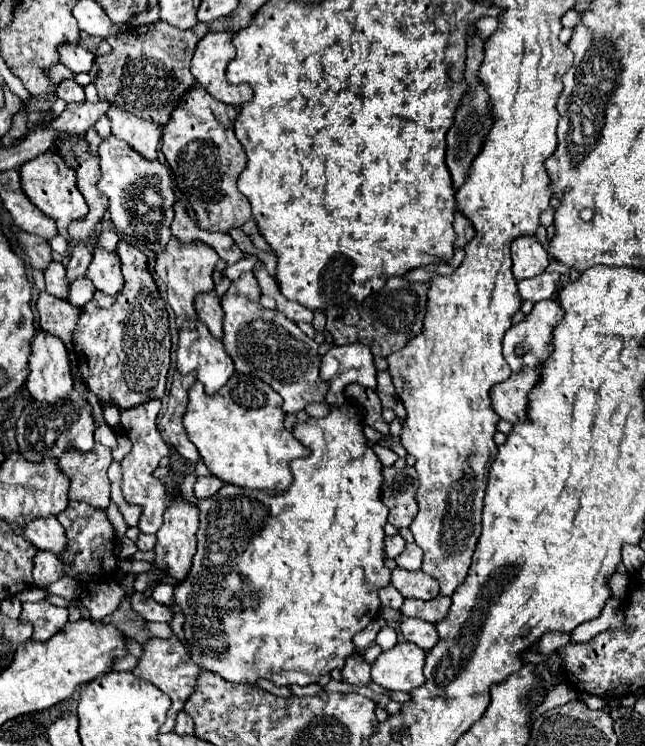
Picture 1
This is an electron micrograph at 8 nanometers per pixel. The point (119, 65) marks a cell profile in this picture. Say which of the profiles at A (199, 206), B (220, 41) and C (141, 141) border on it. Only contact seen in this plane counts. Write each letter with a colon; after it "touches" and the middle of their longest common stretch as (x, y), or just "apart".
A: touches (176, 105)
B: touches (192, 58)
C: touches (136, 114)

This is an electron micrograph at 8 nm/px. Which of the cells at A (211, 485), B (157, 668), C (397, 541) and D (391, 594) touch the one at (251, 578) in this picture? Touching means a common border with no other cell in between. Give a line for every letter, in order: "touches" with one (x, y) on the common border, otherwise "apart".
A: touches (212, 495)
B: touches (194, 662)
C: touches (384, 547)
D: touches (378, 594)

